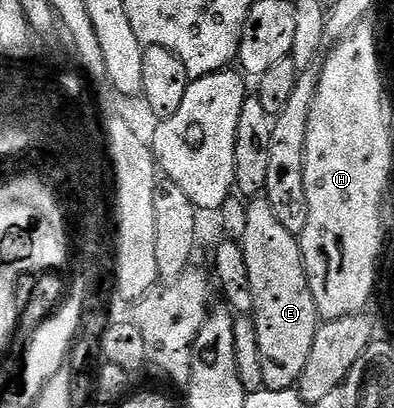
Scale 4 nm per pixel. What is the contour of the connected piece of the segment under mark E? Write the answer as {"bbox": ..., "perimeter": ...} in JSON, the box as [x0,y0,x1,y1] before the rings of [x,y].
{"bbox":[239,196,319,390],"perimeter":[[[264,196],[254,197],[248,203],[247,232],[239,241],[247,260],[247,276],[251,276],[251,317],[259,332],[264,389],[292,390],[307,365],[307,356],[311,356],[311,344],[315,344],[319,325],[317,305],[311,296],[301,255],[301,243],[283,228],[283,224],[279,224]]]}

